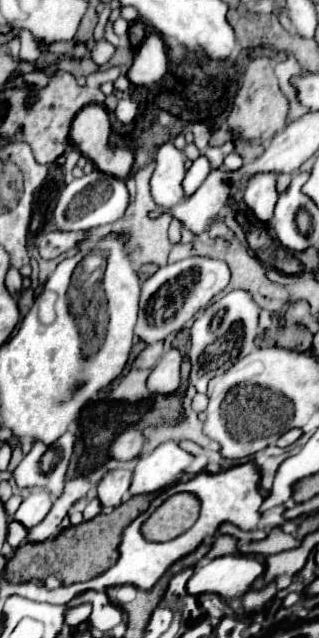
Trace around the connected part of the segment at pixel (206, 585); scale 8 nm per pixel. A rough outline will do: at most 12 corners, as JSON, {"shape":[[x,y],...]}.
{"shape":[[243,554],[209,560],[187,582],[187,592],[241,598],[263,574]]}

